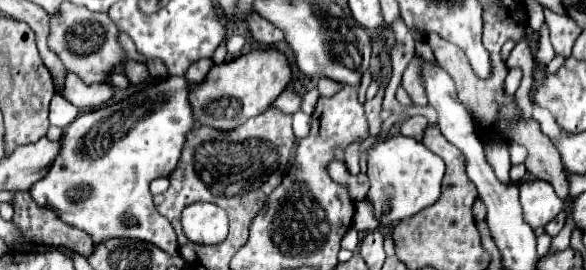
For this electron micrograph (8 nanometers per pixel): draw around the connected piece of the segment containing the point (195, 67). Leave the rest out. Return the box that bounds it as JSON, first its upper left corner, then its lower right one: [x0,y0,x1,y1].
[186,58,212,84]

